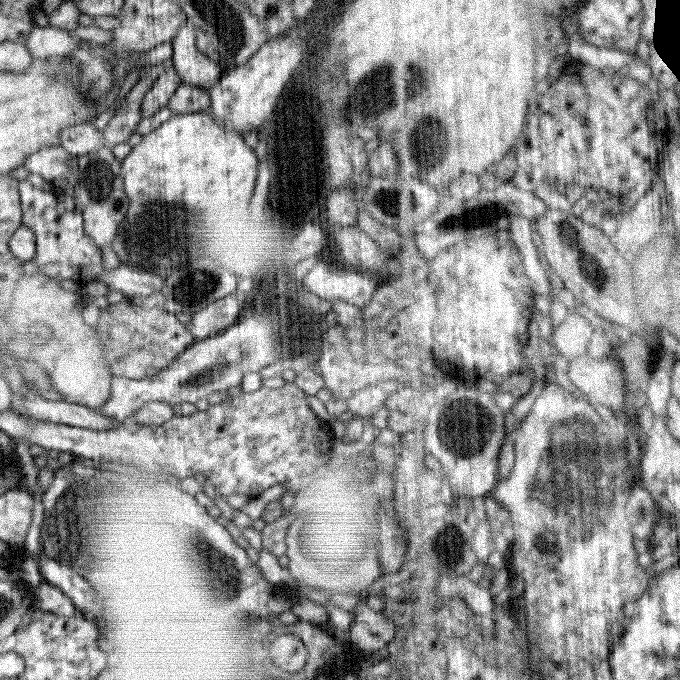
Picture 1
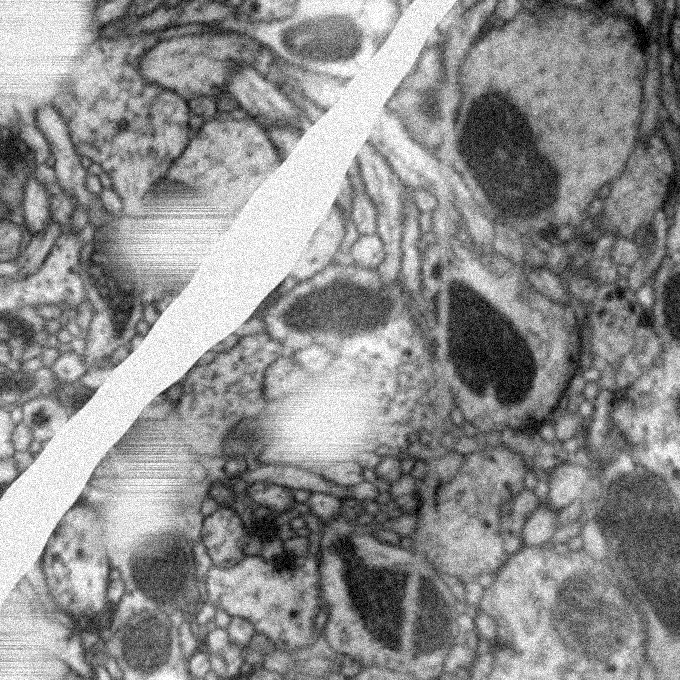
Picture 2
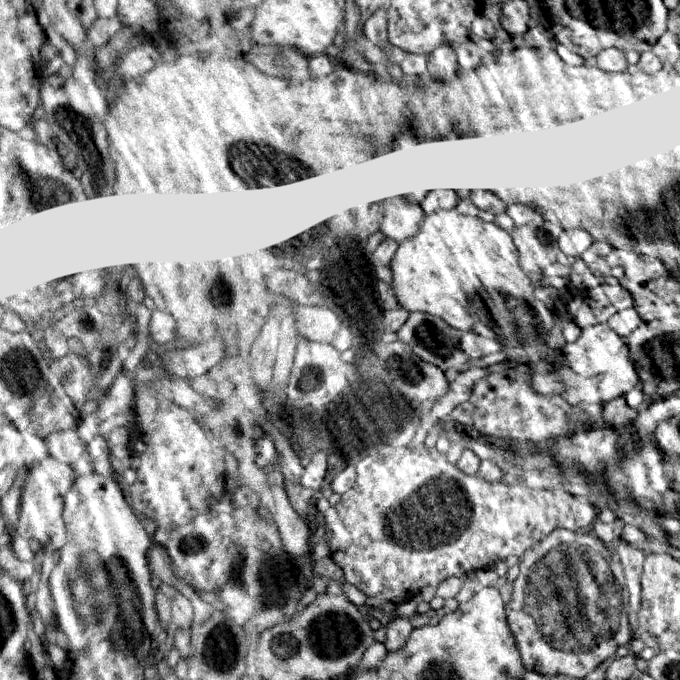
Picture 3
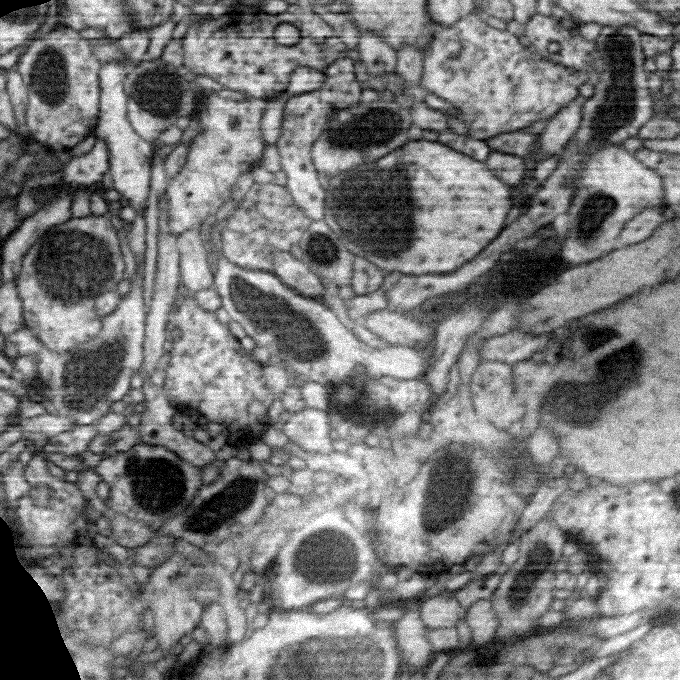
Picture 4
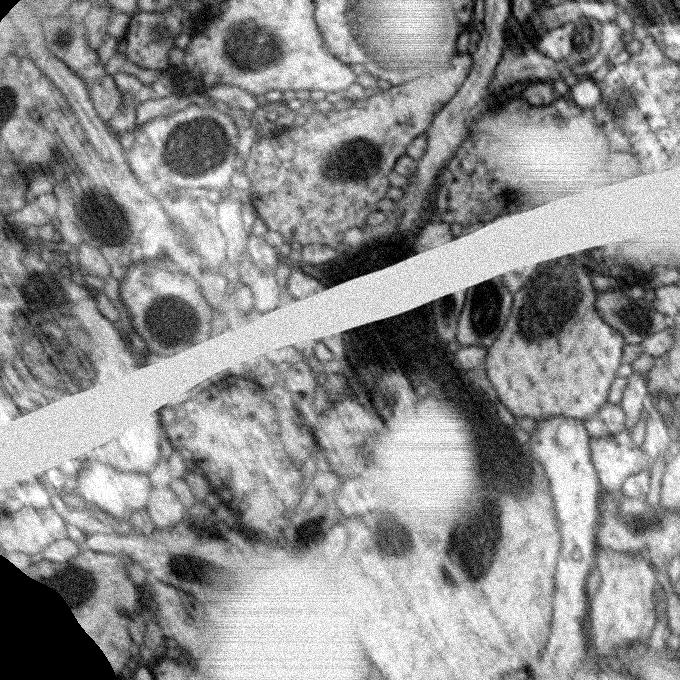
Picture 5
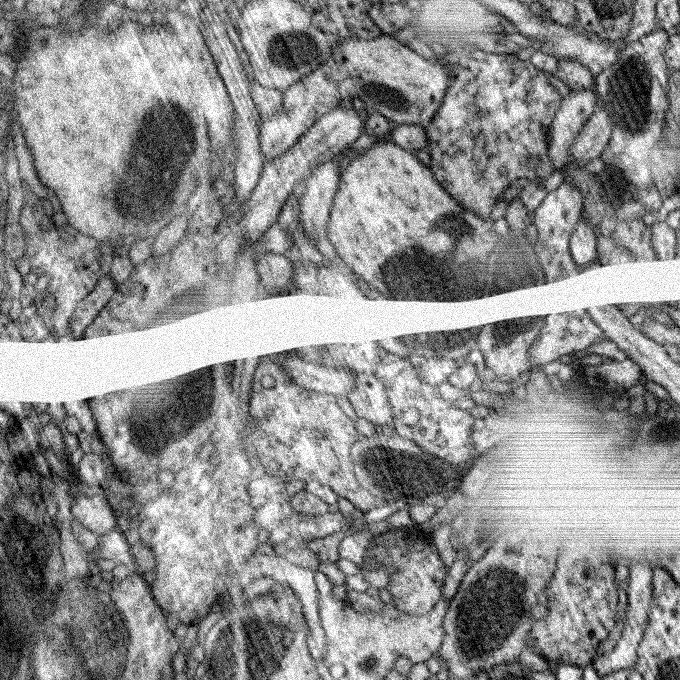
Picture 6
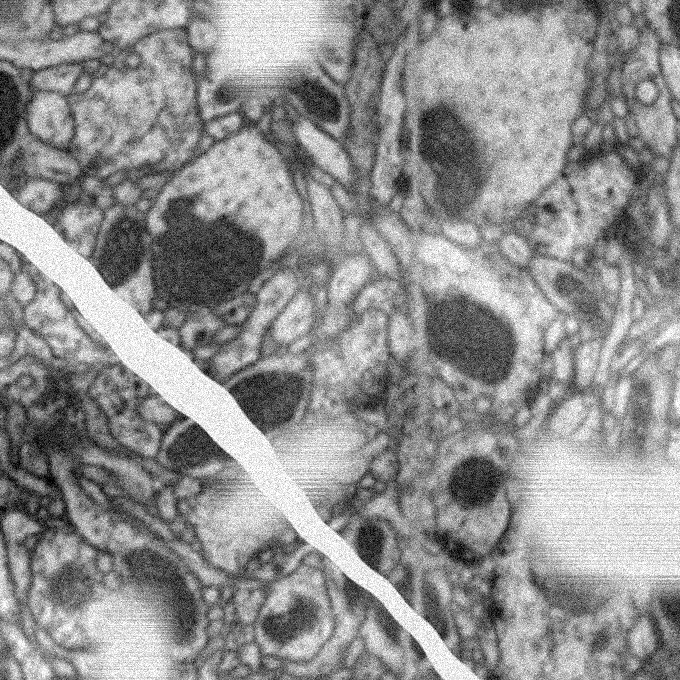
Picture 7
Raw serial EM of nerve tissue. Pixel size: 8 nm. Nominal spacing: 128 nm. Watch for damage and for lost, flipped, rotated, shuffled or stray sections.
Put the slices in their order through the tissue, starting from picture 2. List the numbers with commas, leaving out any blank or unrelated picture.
2, 6, 7, 4, 1, 5, 3

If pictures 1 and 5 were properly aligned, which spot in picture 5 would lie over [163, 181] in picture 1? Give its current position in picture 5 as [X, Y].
[577, 353]

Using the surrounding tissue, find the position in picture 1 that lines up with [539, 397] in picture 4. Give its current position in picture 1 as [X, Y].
[414, 162]

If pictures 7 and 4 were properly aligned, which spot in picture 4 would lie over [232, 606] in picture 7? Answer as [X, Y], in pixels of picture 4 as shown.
[130, 412]

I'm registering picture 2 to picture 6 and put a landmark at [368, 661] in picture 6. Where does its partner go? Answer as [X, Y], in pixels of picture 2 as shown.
[279, 615]

